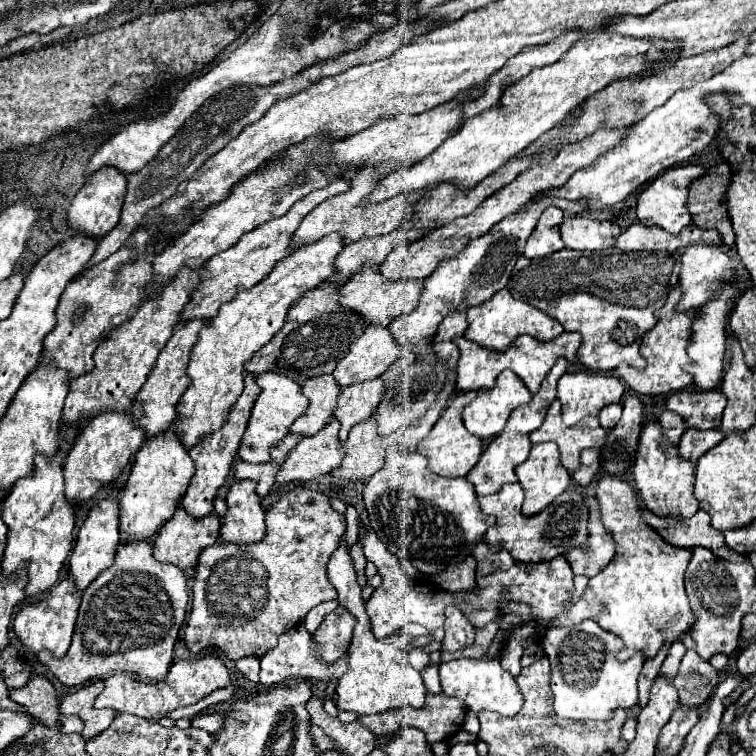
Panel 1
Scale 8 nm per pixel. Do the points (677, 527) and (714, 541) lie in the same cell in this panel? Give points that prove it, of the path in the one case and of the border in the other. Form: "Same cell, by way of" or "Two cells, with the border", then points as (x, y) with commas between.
Same cell, by way of (683, 537), (710, 537)

